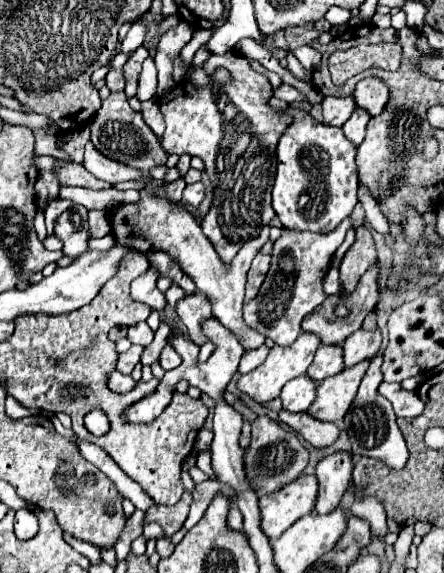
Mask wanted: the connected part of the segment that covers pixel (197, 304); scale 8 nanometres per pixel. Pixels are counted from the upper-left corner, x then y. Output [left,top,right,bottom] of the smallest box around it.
[175,292,211,344]

